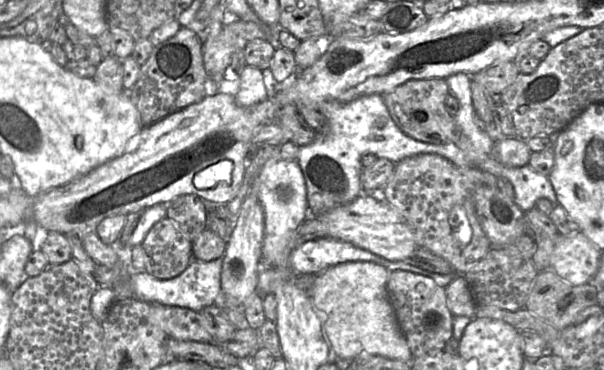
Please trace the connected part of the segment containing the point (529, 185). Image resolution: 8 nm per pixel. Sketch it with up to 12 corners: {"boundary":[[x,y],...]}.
{"boundary":[[493,156],[476,168],[509,180],[524,213],[541,198],[559,204],[548,176],[528,164],[505,166]]}

